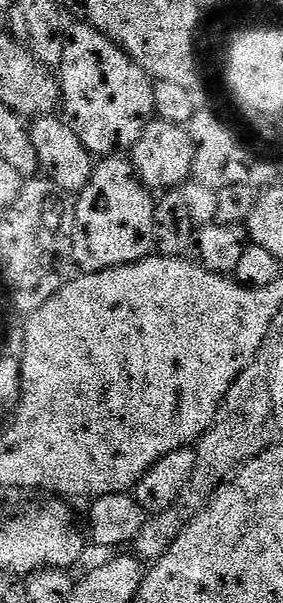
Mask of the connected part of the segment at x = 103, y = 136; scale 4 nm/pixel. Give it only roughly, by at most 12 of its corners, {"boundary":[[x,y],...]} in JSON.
{"boundary":[[85,21],[65,36],[61,106],[94,157],[129,152],[154,83]]}

